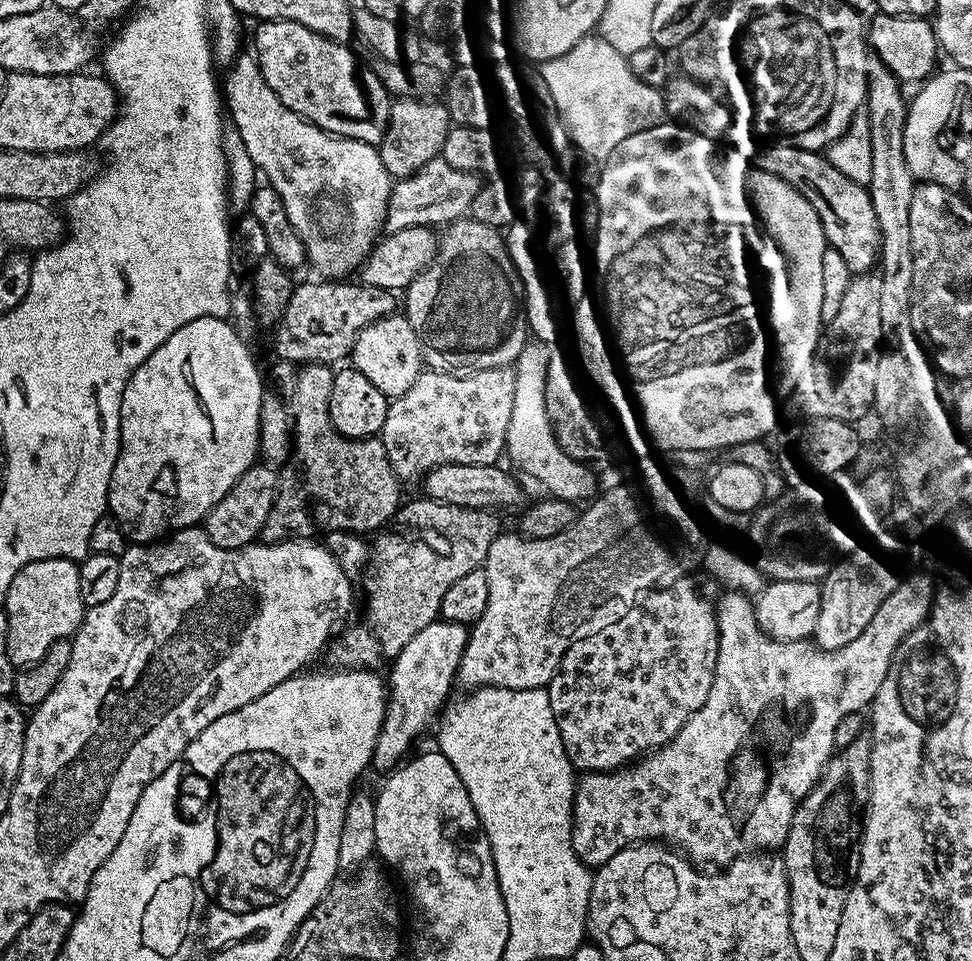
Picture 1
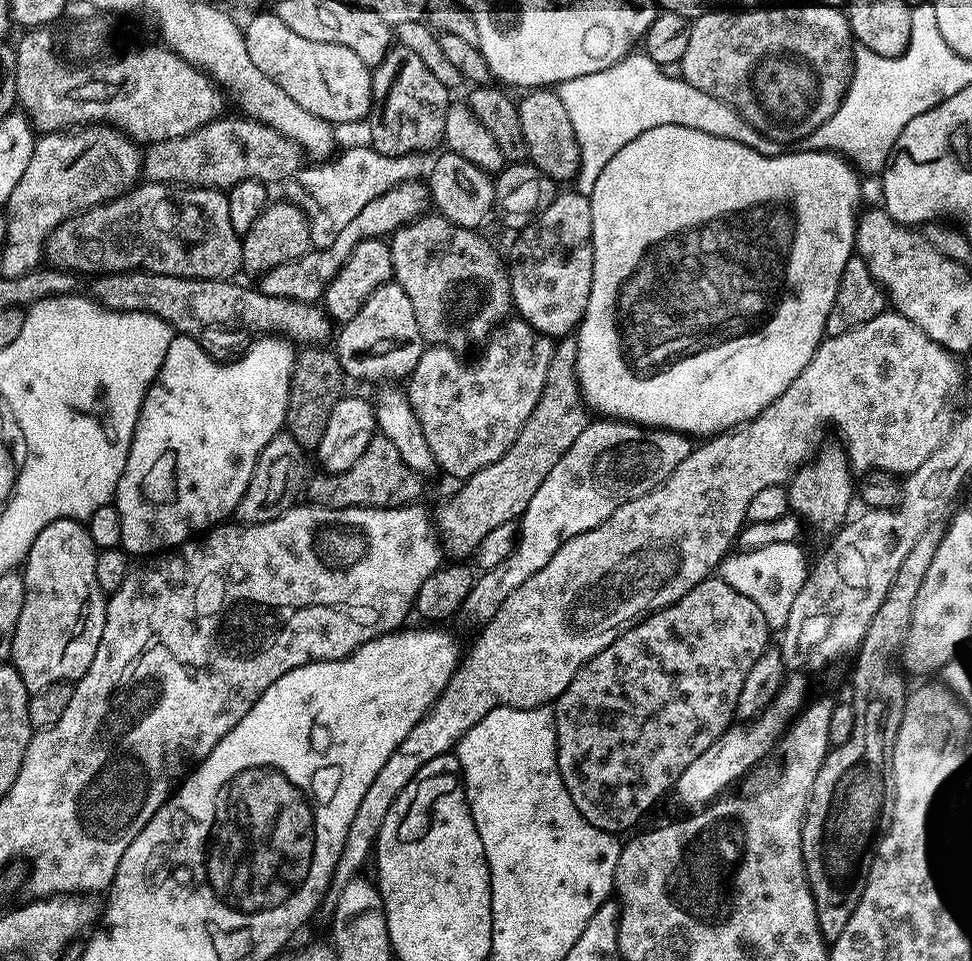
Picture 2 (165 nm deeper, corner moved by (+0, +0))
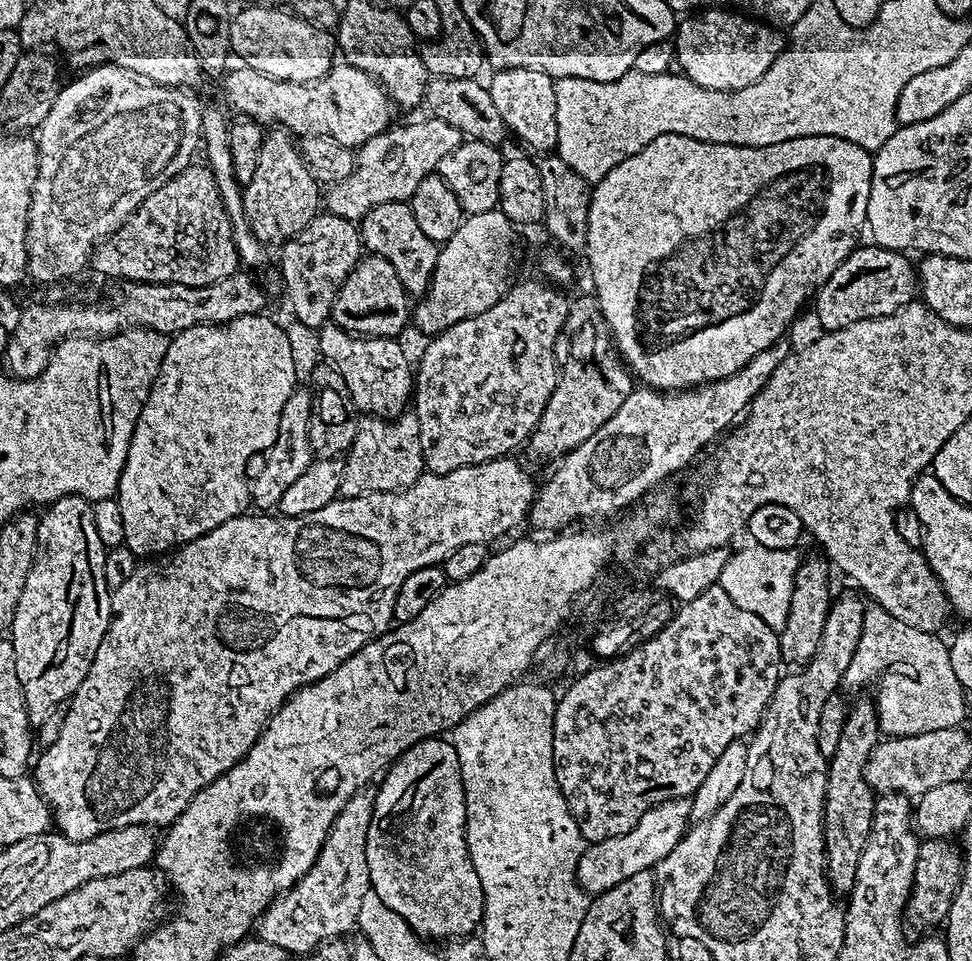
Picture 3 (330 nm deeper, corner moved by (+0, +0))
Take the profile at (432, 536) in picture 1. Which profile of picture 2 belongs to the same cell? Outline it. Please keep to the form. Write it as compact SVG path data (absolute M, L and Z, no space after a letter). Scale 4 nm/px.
M564 338L553 347L550 366L546 370L546 382L538 404L528 421L514 438L514 442L498 462L479 468L467 477L464 484L437 512L434 512L434 527L443 551L453 561L460 562L477 551L486 534L496 526L510 521L519 521L525 510L532 506L534 494L540 492L544 479L558 466L558 458L574 446L574 438L589 427L589 409L576 381L576 342Z

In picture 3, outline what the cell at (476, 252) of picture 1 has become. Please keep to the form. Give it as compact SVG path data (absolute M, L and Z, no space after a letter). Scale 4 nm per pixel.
M412 204L386 206L366 224L366 237L373 257L396 271L404 284L409 301L415 305L426 302L435 273L439 269L439 259L444 245L430 234L426 234L417 218L415 207Z

